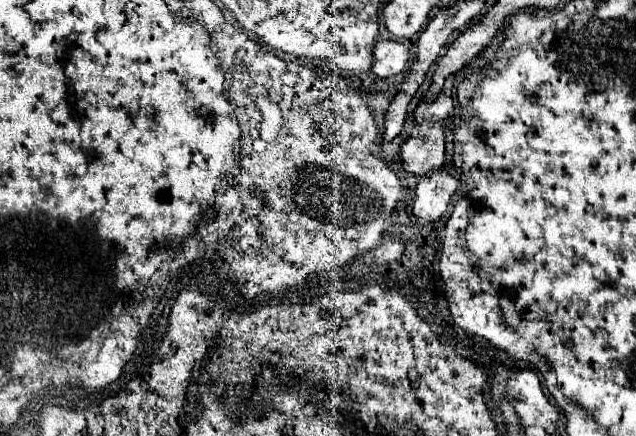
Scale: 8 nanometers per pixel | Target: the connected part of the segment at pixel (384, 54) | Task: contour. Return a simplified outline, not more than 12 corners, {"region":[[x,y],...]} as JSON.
{"region":[[380,40],[372,50],[378,78],[402,74],[410,60],[406,44]]}

